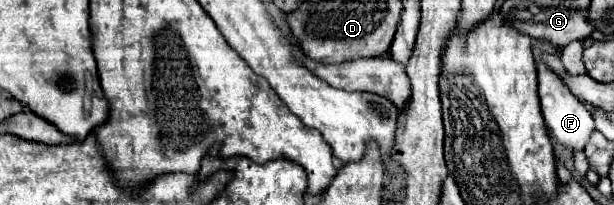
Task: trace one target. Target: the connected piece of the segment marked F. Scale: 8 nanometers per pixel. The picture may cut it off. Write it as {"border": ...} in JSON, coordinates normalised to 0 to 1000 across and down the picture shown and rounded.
{"border":[[[875,312],[875,351],[878,351],[878,478],[881,478],[881,556],[888,585],[888,615],[894,634],[894,663],[901,683],[907,683],[910,702],[917,702],[920,722],[940,741],[950,732],[953,702],[959,693],[963,654],[969,644],[969,605],[966,605],[966,566],[963,546],[917,420],[917,400],[907,380],[907,361],[901,361],[901,341],[894,341],[888,312]]]}

